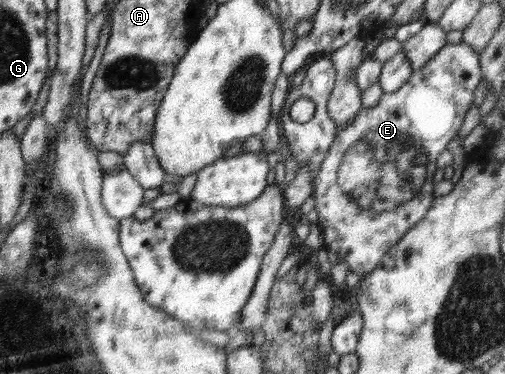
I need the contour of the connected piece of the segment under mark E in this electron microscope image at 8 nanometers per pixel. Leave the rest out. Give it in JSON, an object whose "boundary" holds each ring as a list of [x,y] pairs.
{"boundary":[[[463,41],[457,44],[445,44],[445,47],[442,47],[421,69],[414,71],[407,83],[403,84],[399,90],[389,94],[383,93],[377,106],[373,108],[366,109],[363,106],[347,127],[338,130],[332,146],[320,165],[319,173],[315,177],[313,196],[315,196],[315,209],[318,213],[317,224],[321,226],[324,234],[324,248],[335,251],[339,260],[345,260],[348,263],[350,271],[354,271],[359,276],[371,273],[379,265],[387,251],[391,250],[395,243],[407,231],[413,229],[427,213],[427,208],[431,205],[431,200],[434,198],[433,185],[439,178],[435,165],[436,159],[446,149],[449,141],[458,135],[466,113],[472,106],[474,91],[483,78],[479,58],[480,53]]]}

